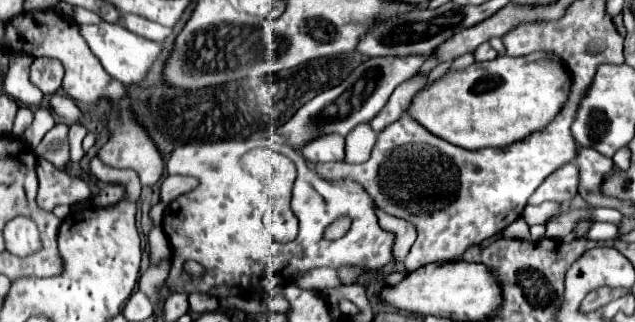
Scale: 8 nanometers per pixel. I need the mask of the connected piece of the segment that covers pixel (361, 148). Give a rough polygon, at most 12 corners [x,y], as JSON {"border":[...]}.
{"border":[[369,123],[353,127],[345,163],[365,163],[377,133]]}

